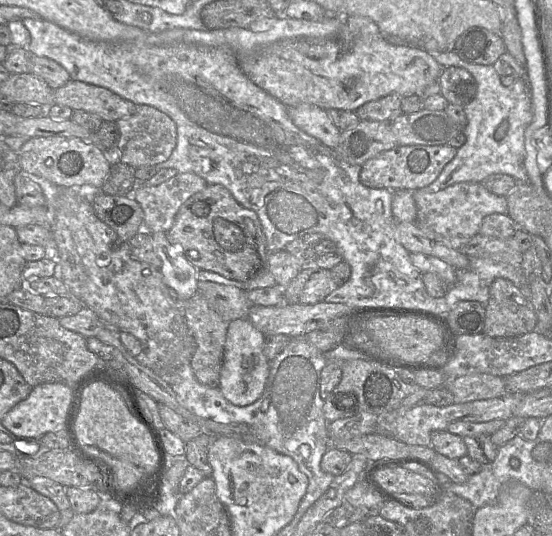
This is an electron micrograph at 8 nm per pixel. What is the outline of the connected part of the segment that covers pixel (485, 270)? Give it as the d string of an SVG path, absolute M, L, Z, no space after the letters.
M24 18L22 19L22 22L31 36L30 43L27 46L31 55L47 57L56 61L67 70L72 80L106 88L120 97L133 102L135 105L150 105L167 114L176 124L177 142L169 158L166 161L155 165L156 172L163 168L175 169L177 173L191 172L203 178L207 184L220 184L227 188L241 206L256 213L266 238L266 248L268 253L284 250L286 244L293 240L302 238L306 234L318 233L321 234L323 238L332 240L336 244L336 252L338 252L342 256L343 260L350 265L351 276L346 283L337 287L332 293L330 293L324 299L324 302L345 304L350 308L358 306L385 306L415 309L434 315L440 315L445 318L445 315L447 315L460 301L477 301L485 307L489 299L490 286L496 278L505 278L510 280L518 289L525 282L521 266L520 268L516 268L512 265L499 263L487 258L468 257L468 268L464 270L457 270L457 280L451 287L449 287L447 294L441 298L431 297L424 286L422 273L410 260L410 253L395 239L395 226L397 221L394 218L391 209L393 191L387 188L369 188L363 185L359 180L360 165L352 165L339 160L329 147L299 129L292 122L288 114L288 107L250 81L250 79L240 69L235 56L227 48L202 47L202 45L185 42L168 46L154 46L136 42L112 43L92 41L44 19Z

